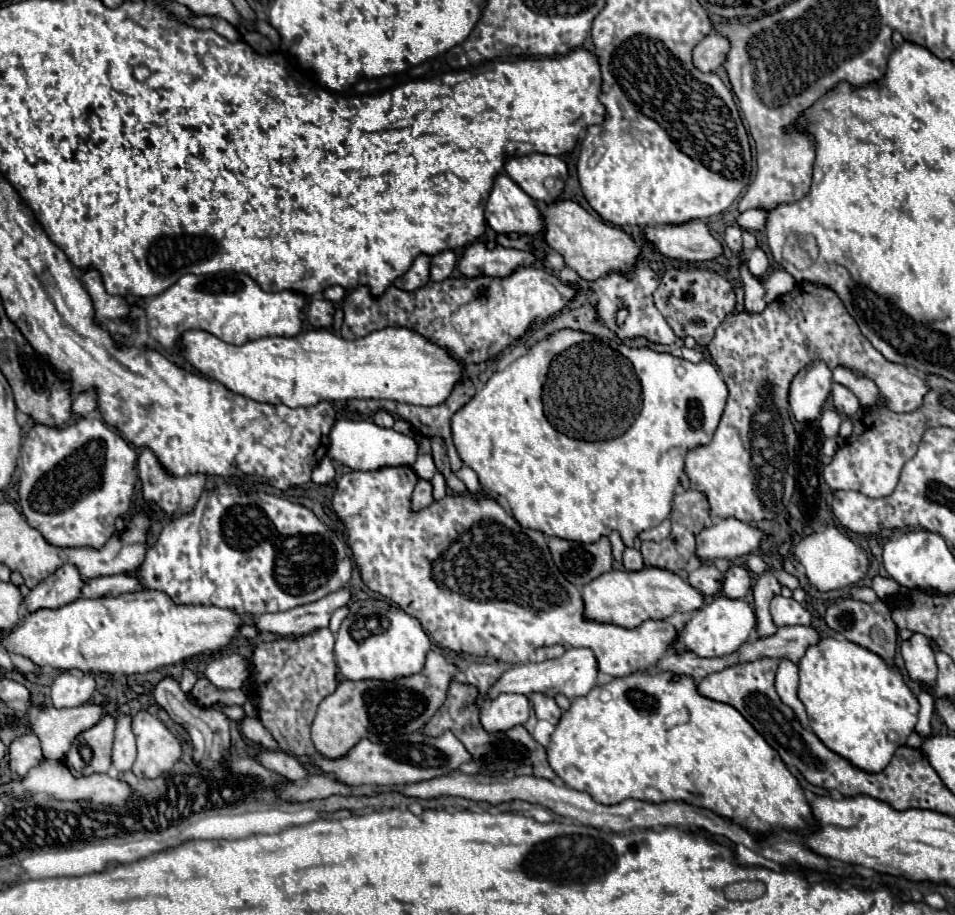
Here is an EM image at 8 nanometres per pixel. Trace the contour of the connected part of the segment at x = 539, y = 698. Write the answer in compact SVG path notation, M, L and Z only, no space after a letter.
M531 695L529 699L531 699L533 705L535 705L533 709L535 709L535 713L537 713L537 719L547 719L547 721L551 721L553 725L559 723L563 711L557 707L557 703L555 703L553 697L547 697L547 695Z

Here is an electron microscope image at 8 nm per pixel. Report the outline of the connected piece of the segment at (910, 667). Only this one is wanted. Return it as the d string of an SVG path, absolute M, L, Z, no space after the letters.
M915 633L909 641L901 643L901 655L905 661L905 669L911 681L919 681L927 689L933 689L937 683L937 667L935 655L929 647L927 637Z

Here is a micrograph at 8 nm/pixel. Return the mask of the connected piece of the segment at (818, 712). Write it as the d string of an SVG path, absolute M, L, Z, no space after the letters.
M833 637L821 639L817 645L811 645L805 653L805 657L799 663L799 701L805 705L811 731L837 755L847 759L853 767L867 771L867 773L879 773L887 763L891 761L897 747L905 745L909 735L915 731L917 723L917 711L919 701L911 693L911 689L905 685L899 671L885 665L885 661L851 643L851 641L839 641Z

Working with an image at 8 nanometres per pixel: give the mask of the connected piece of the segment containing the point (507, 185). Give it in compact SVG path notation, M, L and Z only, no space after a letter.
M505 173L495 179L485 207L485 219L491 229L505 235L537 235L545 229L545 219L537 203Z

